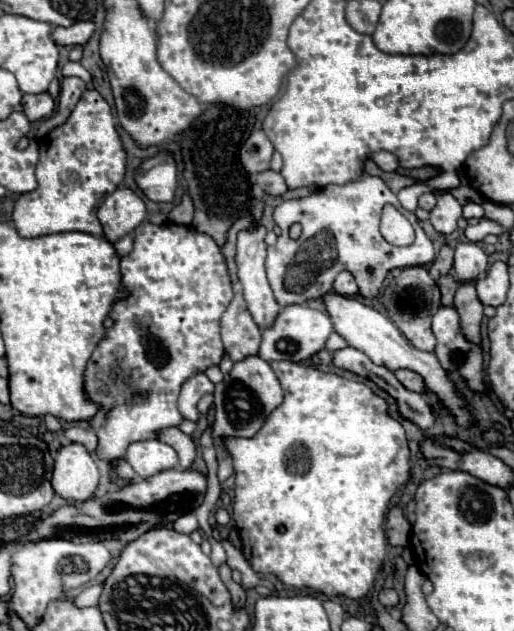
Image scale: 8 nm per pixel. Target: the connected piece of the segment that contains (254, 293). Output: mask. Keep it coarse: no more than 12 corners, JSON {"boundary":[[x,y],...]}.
{"boundary":[[265,228],[237,234],[237,276],[253,320],[267,328],[281,306],[265,276]]}

